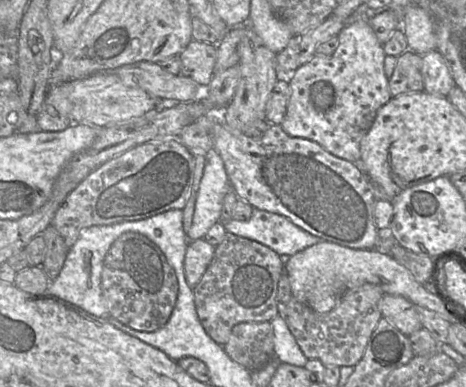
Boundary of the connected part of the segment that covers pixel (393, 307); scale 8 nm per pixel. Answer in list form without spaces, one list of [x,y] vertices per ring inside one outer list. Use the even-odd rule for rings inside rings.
[[[385,294],[379,300],[378,308],[382,317],[406,336],[422,328],[414,304],[402,296]]]

